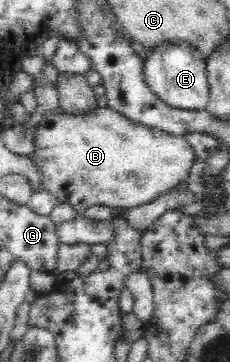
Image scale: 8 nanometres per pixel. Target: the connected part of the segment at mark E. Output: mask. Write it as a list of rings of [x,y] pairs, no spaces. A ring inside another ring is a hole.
[[[189,46],[161,47],[147,50],[147,59],[144,60],[144,77],[150,90],[172,108],[185,111],[198,111],[204,109],[210,100],[209,86],[206,77],[206,66],[200,51],[195,51]]]

